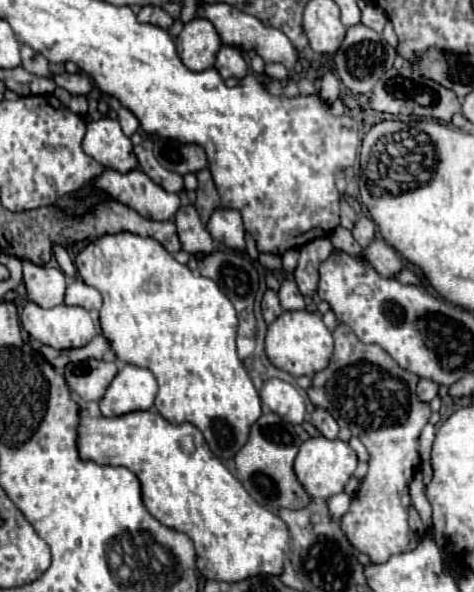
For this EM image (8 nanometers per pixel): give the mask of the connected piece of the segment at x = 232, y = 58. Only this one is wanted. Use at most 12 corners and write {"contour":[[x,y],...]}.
{"contour":[[220,48],[214,68],[224,80],[246,76],[242,52]]}

